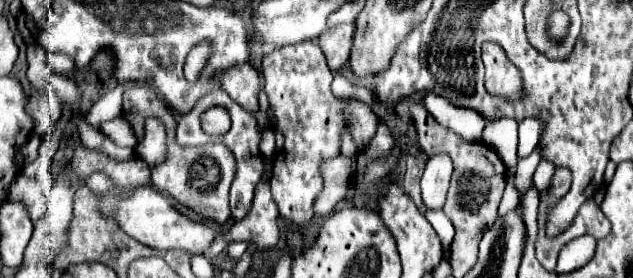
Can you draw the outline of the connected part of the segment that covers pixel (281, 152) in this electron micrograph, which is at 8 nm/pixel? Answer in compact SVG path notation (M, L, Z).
M314 41L288 45L268 53L262 61L264 93L270 99L270 109L276 121L276 151L272 167L272 197L284 221L304 227L314 215L314 201L324 189L320 165L340 155L340 131L348 123L354 141L368 143L376 129L378 117L362 101L336 99L330 91L332 73L326 57Z

